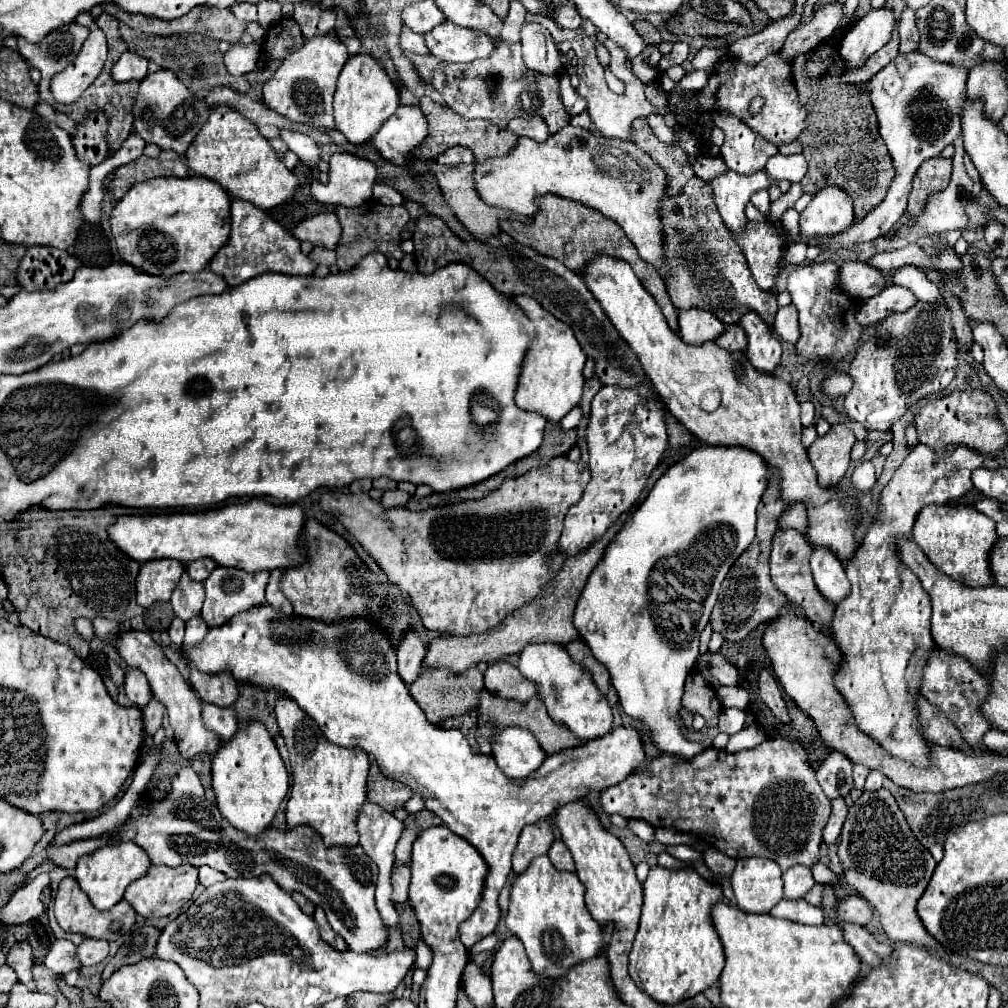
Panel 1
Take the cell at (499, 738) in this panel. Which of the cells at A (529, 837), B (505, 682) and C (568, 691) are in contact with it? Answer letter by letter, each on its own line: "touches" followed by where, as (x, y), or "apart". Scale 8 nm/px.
A: apart
B: apart
C: apart

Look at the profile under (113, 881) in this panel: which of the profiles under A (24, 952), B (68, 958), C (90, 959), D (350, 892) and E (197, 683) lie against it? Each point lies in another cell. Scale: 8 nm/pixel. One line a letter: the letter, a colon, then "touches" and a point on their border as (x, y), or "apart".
A: apart
B: apart
C: apart
D: touches (116, 842)
E: apart

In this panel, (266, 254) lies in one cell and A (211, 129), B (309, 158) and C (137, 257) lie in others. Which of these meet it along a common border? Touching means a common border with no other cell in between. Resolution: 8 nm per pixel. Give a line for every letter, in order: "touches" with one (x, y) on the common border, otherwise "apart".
A: touches (251, 203)
B: apart
C: touches (229, 234)

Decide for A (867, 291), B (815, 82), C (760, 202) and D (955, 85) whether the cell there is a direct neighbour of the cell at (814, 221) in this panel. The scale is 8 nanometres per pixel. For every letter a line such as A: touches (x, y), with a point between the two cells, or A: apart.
A: apart
B: touches (845, 192)
C: apart
D: touches (837, 233)

